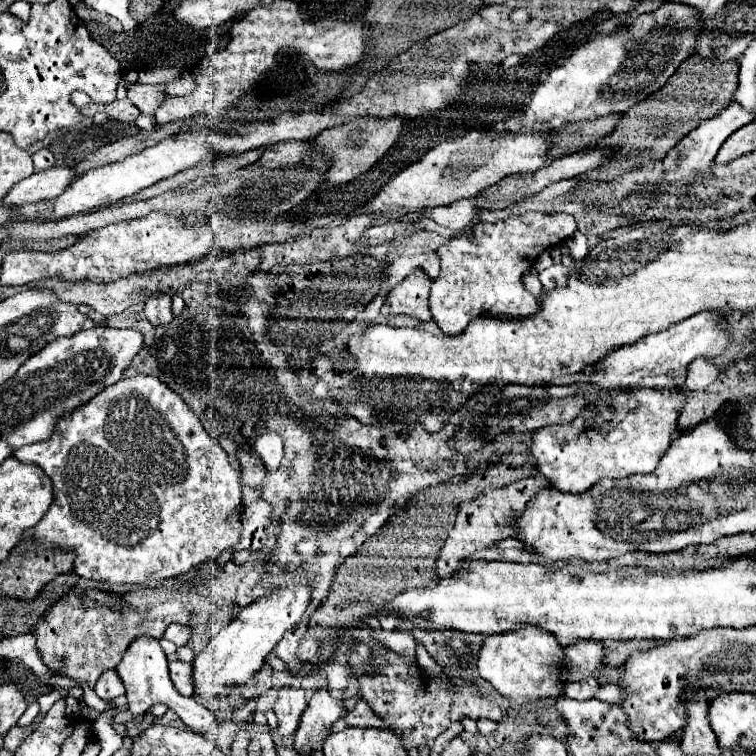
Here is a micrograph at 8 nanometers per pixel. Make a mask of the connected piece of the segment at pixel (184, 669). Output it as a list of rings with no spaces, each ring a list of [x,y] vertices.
[[[169,659],[171,681],[173,681],[175,689],[177,689],[181,695],[187,695],[187,697],[193,693],[191,671],[193,671],[193,665],[191,665],[191,663],[183,663],[183,661],[173,661],[173,659]]]

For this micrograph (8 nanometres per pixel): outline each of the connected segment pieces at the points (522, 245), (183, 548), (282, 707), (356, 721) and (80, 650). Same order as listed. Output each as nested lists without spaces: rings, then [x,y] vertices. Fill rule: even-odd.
[[[525,213],[521,217],[507,217],[495,223],[481,221],[473,225],[473,239],[455,237],[437,249],[441,259],[441,273],[433,281],[429,295],[429,309],[433,321],[445,335],[461,335],[471,319],[479,315],[507,315],[529,317],[541,307],[541,301],[523,289],[521,273],[539,257],[541,251],[563,243],[577,229],[575,219],[565,213]]]
[[[135,375],[135,377],[125,377],[115,385],[105,387],[101,393],[97,393],[91,401],[85,405],[77,407],[75,411],[63,415],[59,425],[53,429],[51,437],[47,441],[39,441],[33,445],[25,445],[21,449],[13,451],[13,457],[21,463],[33,463],[43,469],[43,473],[53,481],[53,505],[45,513],[45,517],[27,529],[23,533],[23,539],[31,539],[33,543],[25,545],[25,549],[61,549],[73,553],[73,573],[83,577],[83,579],[93,579],[93,581],[103,581],[109,583],[111,587],[115,585],[147,585],[149,581],[161,581],[169,579],[181,573],[187,573],[189,569],[197,567],[199,563],[217,557],[221,551],[229,549],[239,541],[241,535],[241,483],[239,483],[239,471],[235,465],[229,461],[229,455],[223,451],[223,447],[215,441],[209,439],[205,429],[201,427],[197,415],[185,405],[185,401],[171,391],[165,383],[161,383],[155,377],[149,375]]]
[[[283,687],[279,689],[279,699],[275,703],[275,713],[277,713],[277,733],[281,737],[289,737],[295,733],[301,713],[305,711],[307,699],[305,699],[305,691],[303,689],[293,689],[293,687]]]
[[[359,701],[357,707],[345,715],[347,723],[353,727],[375,727],[375,729],[389,729],[389,725],[385,725],[385,721],[381,721],[365,701]]]
[[[149,587],[125,595],[99,591],[85,591],[77,595],[71,591],[51,607],[47,617],[37,621],[37,651],[49,669],[93,687],[103,671],[113,669],[119,663],[119,657],[127,651],[135,637],[147,635],[159,639],[167,625],[175,621],[181,625],[199,627],[211,619],[213,611],[215,605],[207,597],[183,591]]]

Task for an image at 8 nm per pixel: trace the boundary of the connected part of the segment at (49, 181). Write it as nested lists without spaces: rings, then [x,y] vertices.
[[[51,167],[41,173],[33,173],[31,177],[13,185],[13,189],[9,189],[9,193],[1,199],[1,205],[15,207],[53,199],[61,195],[69,187],[69,183],[73,183],[73,179],[75,173],[71,167]]]

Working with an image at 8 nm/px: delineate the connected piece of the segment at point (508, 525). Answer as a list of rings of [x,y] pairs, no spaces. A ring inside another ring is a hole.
[[[535,473],[529,479],[515,481],[503,489],[487,489],[483,497],[461,503],[457,511],[455,527],[449,531],[449,537],[437,559],[437,575],[439,577],[453,575],[457,569],[461,569],[463,561],[469,561],[473,557],[475,551],[491,547],[497,541],[515,537],[513,521],[517,521],[517,517],[525,511],[525,505],[531,501],[531,497],[537,495],[537,489],[543,489],[543,487],[551,487],[547,477],[541,477],[541,473]]]

